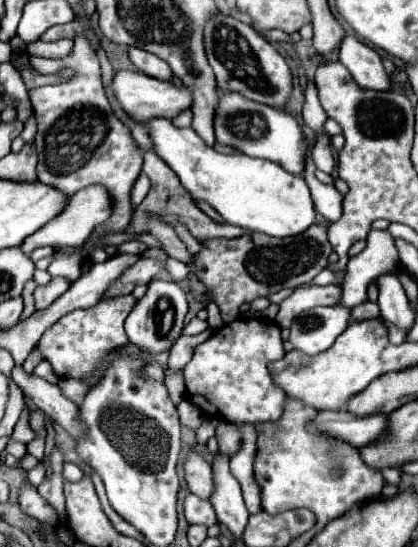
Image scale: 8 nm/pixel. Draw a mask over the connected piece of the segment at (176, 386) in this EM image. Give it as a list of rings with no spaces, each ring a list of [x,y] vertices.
[[[167,368],[165,371],[164,383],[168,387],[170,399],[172,399],[172,402],[175,405],[178,405],[185,396],[184,393],[186,392],[183,372],[173,372]]]

